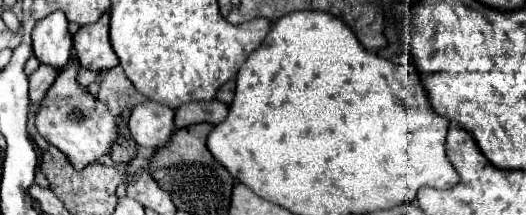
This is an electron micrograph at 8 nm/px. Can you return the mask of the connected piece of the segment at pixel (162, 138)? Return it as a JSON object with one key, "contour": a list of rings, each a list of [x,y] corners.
{"contour":[[[144,101],[132,109],[128,129],[138,145],[156,149],[168,143],[168,137],[174,131],[174,111],[168,105]]]}

